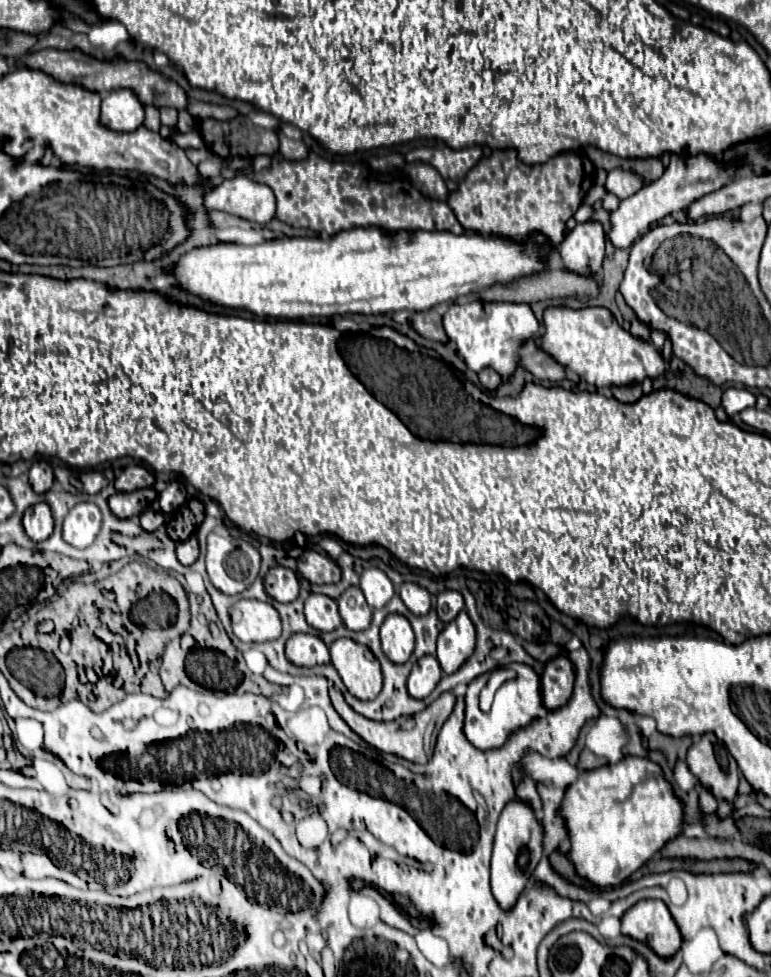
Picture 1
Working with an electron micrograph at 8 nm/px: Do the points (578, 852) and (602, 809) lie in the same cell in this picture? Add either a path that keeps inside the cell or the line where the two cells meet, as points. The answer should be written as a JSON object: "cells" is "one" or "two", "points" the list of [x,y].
{"cells":"one","points":[[602,833]]}

